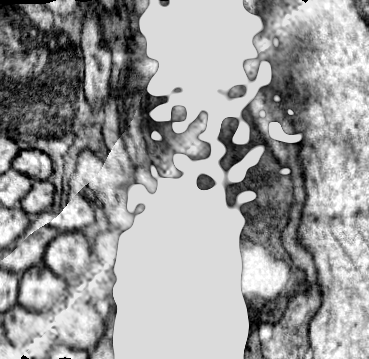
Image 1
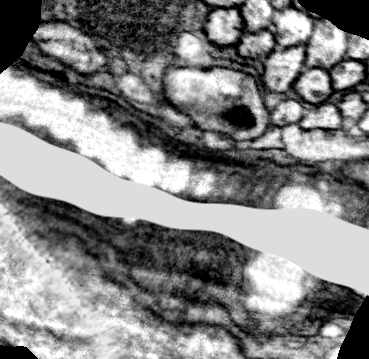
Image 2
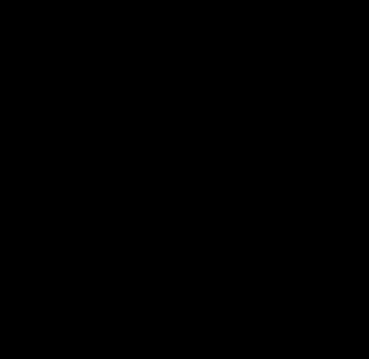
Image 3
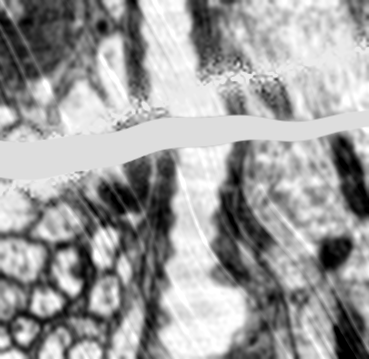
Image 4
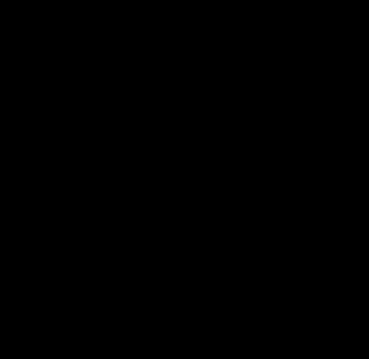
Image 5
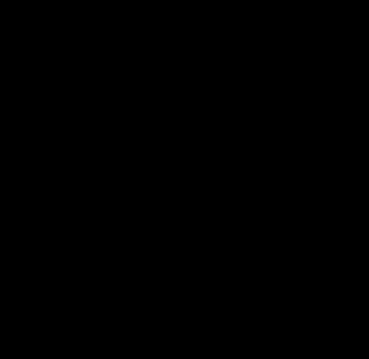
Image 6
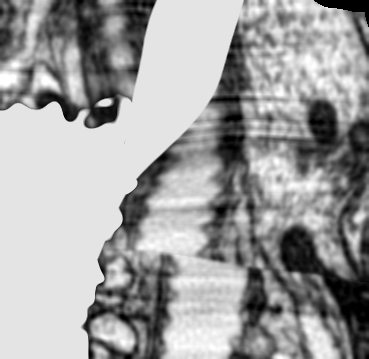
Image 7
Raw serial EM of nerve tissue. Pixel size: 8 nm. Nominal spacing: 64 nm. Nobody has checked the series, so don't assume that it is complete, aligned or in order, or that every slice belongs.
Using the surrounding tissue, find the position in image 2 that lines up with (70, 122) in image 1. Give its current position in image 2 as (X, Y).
(156, 55)

